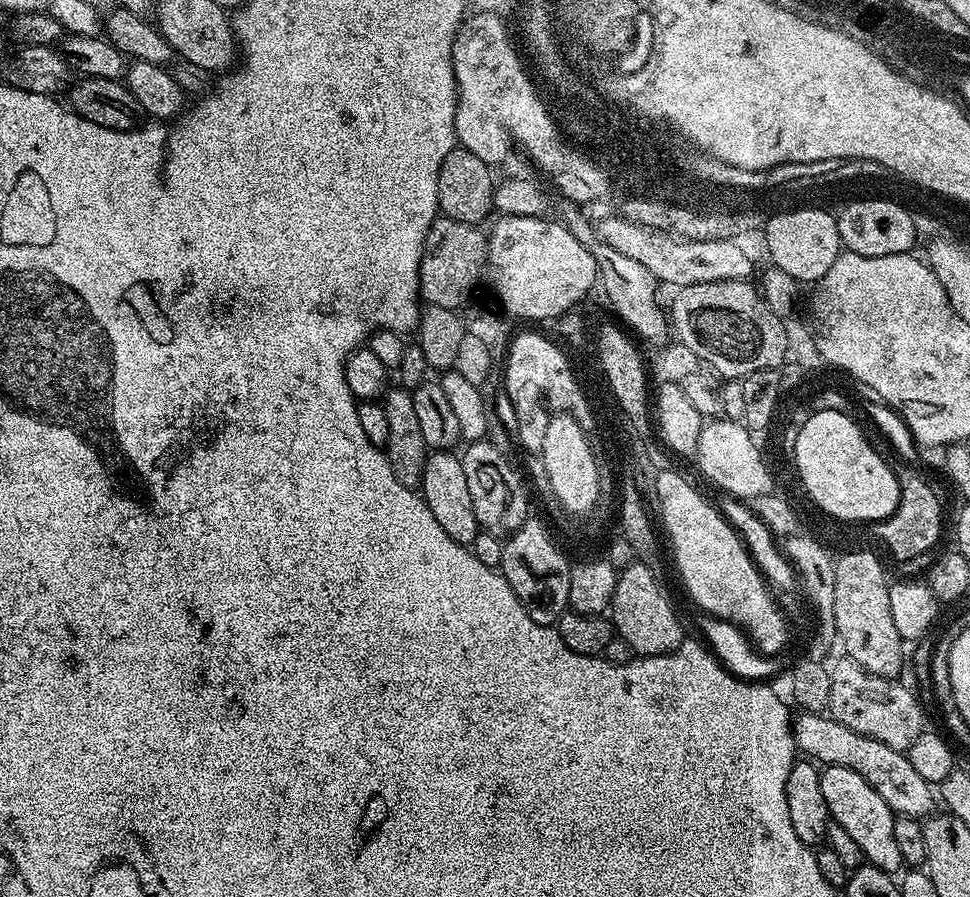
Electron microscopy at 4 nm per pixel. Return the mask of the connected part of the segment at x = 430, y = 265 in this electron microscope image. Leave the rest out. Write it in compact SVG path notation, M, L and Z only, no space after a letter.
M440 214L430 226L426 234L426 242L420 259L420 296L428 304L443 308L463 309L463 304L472 296L476 283L485 279L488 268L488 238L483 227L466 222L458 222L454 218Z

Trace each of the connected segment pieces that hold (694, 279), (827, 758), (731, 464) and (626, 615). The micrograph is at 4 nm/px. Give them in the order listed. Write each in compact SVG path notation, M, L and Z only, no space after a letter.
M604 216L595 221L598 238L608 246L614 246L621 254L634 258L646 266L661 285L672 284L685 288L698 282L722 282L723 280L748 280L752 272L752 260L740 242L733 240L692 241L668 232L631 222L626 216Z
M801 711L799 715L795 717L792 725L792 736L796 740L797 749L805 757L824 766L846 766L846 770L862 774L862 778L866 778L866 782L870 782L870 786L878 790L882 802L886 802L886 806L890 806L896 816L924 818L933 811L933 785L926 783L914 771L914 766L910 766L905 753L842 726L842 722L833 720L831 715L805 711Z
M723 418L709 419L698 438L694 463L714 487L740 500L755 501L757 496L766 496L773 491L768 464L755 439L757 437L743 423Z
M634 562L629 568L619 569L610 609L610 623L615 635L626 638L637 657L664 656L667 652L676 651L677 646L686 639L684 628L667 594L660 589L652 572L655 571L649 565L639 562Z

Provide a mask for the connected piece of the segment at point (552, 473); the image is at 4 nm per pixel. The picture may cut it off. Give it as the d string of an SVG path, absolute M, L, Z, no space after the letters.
M554 414L550 426L546 426L546 439L542 441L542 450L538 460L544 463L544 476L548 479L548 488L556 495L563 511L580 512L586 510L592 500L596 500L596 468L592 465L594 457L590 443L582 434L582 426L576 419L567 414Z

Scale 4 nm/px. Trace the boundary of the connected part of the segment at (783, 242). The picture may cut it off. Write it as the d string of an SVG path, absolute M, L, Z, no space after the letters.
M796 208L792 216L782 216L773 220L768 231L768 239L763 241L772 247L775 257L773 265L790 274L790 278L797 282L820 280L842 251L838 228L833 227L834 222L835 218L830 217L826 210L817 212L800 208Z

